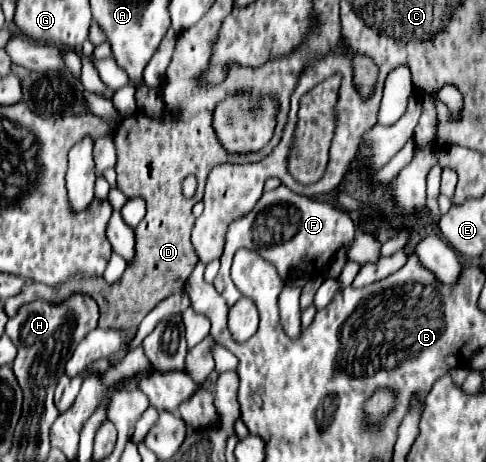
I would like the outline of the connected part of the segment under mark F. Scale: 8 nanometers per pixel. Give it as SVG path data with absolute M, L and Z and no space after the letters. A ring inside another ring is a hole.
M280 185L278 189L264 193L246 217L236 219L228 225L224 251L220 257L220 271L214 279L214 287L226 299L228 307L232 307L240 299L240 292L230 276L230 268L234 253L242 247L256 251L262 259L272 263L280 279L286 281L292 271L324 271L330 259L336 255L336 251L354 239L354 231L356 227L348 211L324 201L314 201L306 195L290 191L286 185Z

